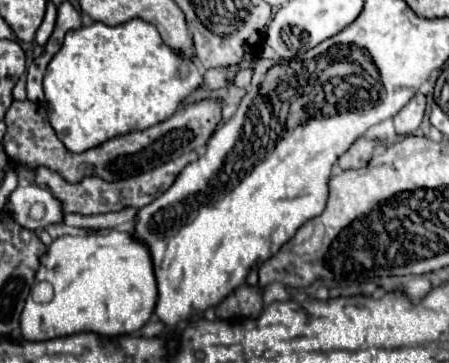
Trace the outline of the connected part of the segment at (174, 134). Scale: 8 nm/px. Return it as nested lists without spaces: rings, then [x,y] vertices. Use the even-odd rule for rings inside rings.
[[[14,100],[8,108],[4,122],[6,122],[6,134],[4,134],[4,150],[8,158],[20,166],[26,166],[30,170],[36,170],[38,166],[46,166],[54,172],[58,172],[66,182],[76,184],[82,182],[86,176],[96,176],[106,182],[114,182],[120,178],[130,178],[142,172],[148,172],[156,168],[158,164],[170,162],[172,158],[178,158],[186,152],[198,150],[208,142],[212,136],[216,124],[222,120],[222,104],[218,100],[202,100],[190,106],[184,106],[168,120],[142,130],[142,132],[130,132],[124,136],[116,136],[112,140],[106,140],[104,144],[90,148],[86,152],[74,154],[64,148],[64,144],[58,140],[54,130],[50,128],[50,122],[46,120],[48,114],[42,104],[32,100]]]

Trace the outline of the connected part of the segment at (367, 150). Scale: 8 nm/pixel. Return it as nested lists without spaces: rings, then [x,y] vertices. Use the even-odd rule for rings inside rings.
[[[358,138],[340,158],[338,158],[338,166],[342,170],[350,170],[350,168],[362,168],[370,162],[370,156],[376,148],[374,140],[366,140],[366,138]]]

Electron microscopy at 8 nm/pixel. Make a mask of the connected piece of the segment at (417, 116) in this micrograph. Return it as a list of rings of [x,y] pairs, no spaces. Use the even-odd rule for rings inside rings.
[[[416,94],[396,116],[394,116],[394,126],[396,126],[396,132],[400,136],[408,136],[412,134],[422,118],[424,118],[424,110],[426,110],[426,96],[424,94]]]

